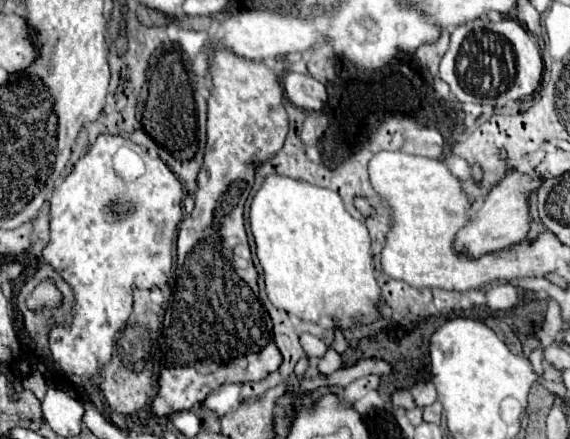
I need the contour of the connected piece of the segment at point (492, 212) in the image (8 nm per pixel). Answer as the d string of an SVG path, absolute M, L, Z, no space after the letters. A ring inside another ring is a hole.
M509 173L491 189L483 205L471 215L469 223L459 229L453 241L453 251L457 255L467 255L469 259L479 259L485 253L495 253L503 247L513 245L515 241L523 241L529 231L529 195L535 193L539 185L541 179L533 179L533 175Z

